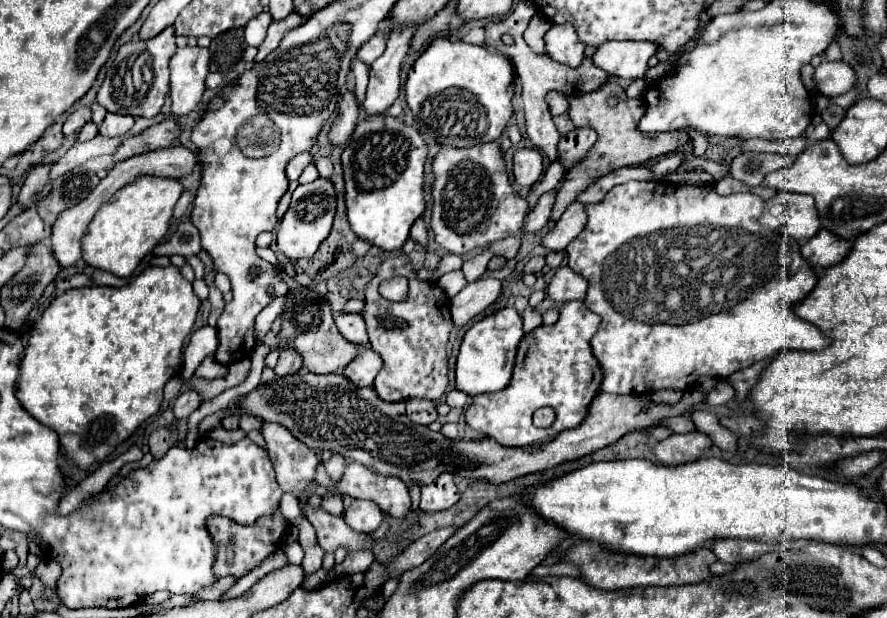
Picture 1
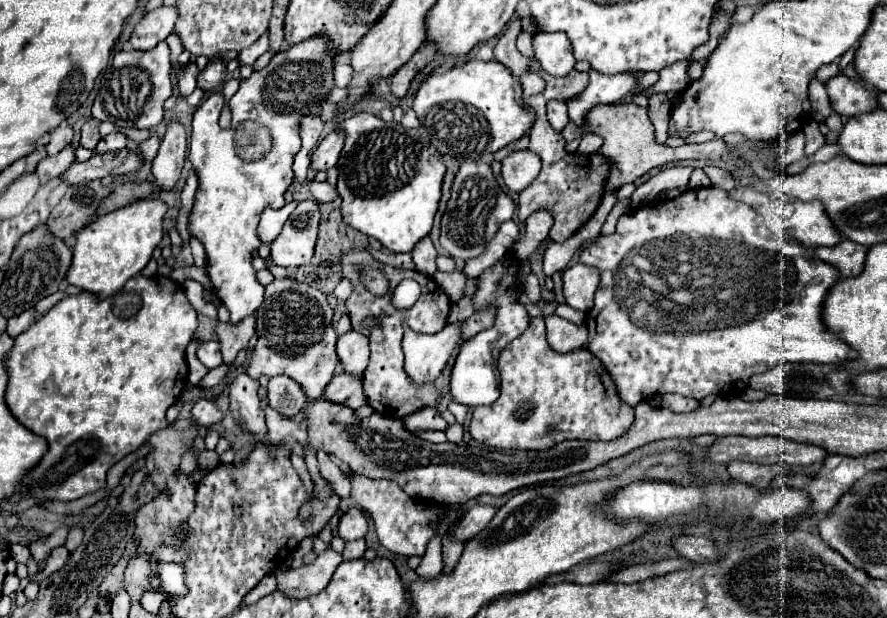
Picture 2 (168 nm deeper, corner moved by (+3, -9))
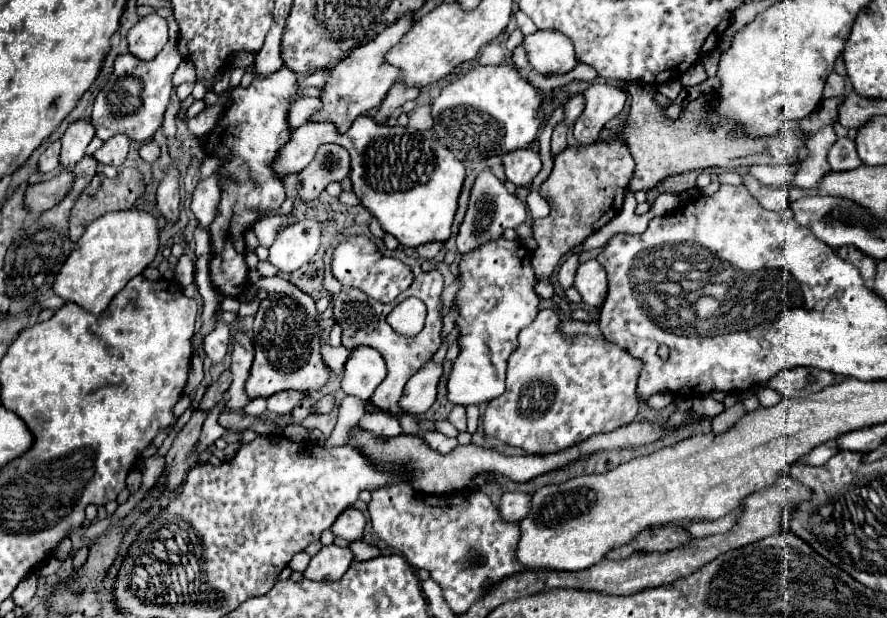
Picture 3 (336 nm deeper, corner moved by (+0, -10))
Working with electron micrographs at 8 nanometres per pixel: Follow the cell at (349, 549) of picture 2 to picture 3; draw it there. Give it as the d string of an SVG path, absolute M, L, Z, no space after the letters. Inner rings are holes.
M354 541L354 543L350 543L348 547L350 547L350 551L354 553L354 559L356 559L356 561L368 561L368 559L380 555L380 549L368 545L366 541Z

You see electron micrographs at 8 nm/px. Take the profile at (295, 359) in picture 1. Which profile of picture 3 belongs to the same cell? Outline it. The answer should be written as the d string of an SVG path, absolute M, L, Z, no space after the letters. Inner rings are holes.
M278 391L278 395L268 397L268 411L272 415L288 415L296 405L300 405L304 393L298 391Z

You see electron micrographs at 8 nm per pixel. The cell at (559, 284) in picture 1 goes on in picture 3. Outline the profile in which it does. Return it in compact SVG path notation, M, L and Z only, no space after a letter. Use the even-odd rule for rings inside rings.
M594 259L578 267L574 287L582 295L582 303L586 303L588 307L598 307L604 301L606 285L608 285L606 271Z

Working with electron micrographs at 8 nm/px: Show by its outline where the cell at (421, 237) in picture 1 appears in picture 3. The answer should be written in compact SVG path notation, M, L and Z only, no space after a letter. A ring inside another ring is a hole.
M424 243L416 249L416 253L422 257L422 259L434 259L438 253L442 251L442 243Z

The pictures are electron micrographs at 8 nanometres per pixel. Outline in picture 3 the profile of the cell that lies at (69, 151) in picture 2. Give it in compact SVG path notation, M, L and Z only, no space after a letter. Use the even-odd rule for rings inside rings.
M76 121L72 123L64 137L62 137L62 153L60 153L60 165L64 169L74 169L76 163L86 155L86 147L96 135L92 123Z

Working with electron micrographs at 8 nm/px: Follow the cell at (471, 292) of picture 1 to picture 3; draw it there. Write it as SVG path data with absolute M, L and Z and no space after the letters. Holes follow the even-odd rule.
M428 359L406 383L404 395L400 399L402 413L422 415L430 409L430 405L436 401L436 387L442 375L442 363L436 363L434 359Z

